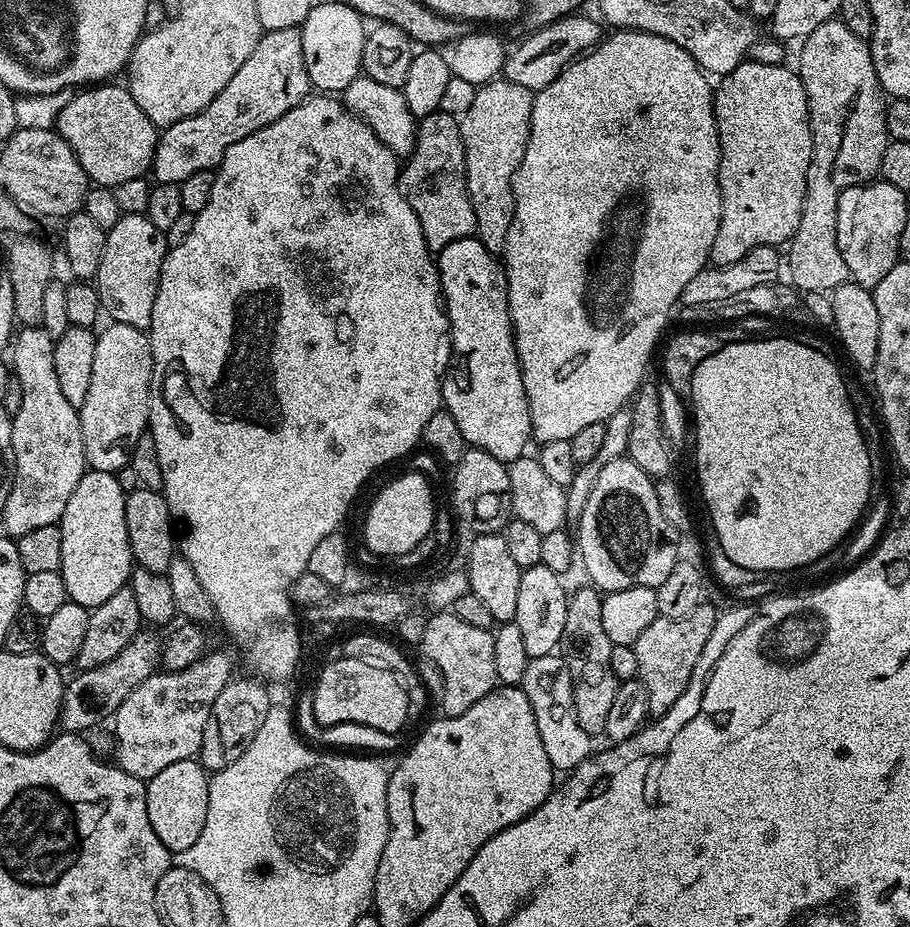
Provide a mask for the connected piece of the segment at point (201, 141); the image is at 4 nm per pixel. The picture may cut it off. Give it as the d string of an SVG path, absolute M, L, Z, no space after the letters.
M299 28L265 31L250 58L242 62L238 74L222 86L222 94L198 114L182 118L159 133L150 176L156 184L180 184L198 170L207 172L219 168L226 150L242 138L250 138L254 130L278 122L286 110L292 110L310 95L306 62L302 58L302 38Z

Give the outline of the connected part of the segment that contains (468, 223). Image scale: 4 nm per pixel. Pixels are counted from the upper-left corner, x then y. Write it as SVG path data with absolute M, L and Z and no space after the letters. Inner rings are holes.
M439 110L419 117L414 150L403 161L398 179L400 193L410 202L410 210L418 214L422 238L426 238L426 246L433 254L450 246L450 242L458 242L475 233L474 206L468 193L464 143L457 117Z

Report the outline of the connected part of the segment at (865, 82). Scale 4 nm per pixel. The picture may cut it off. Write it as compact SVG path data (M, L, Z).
M831 18L822 21L814 31L805 36L800 48L800 68L798 67L798 75L802 86L806 90L806 98L808 99L808 120L812 124L812 157L810 158L810 170L806 178L806 194L804 195L804 205L802 206L802 218L798 222L798 230L793 234L790 243L787 245L788 256L786 252L786 272L790 277L790 283L793 288L801 293L806 292L827 292L831 293L832 289L837 288L839 284L845 283L849 279L846 270L846 262L842 262L842 250L838 250L838 198L843 188L848 188L851 184L862 184L871 181L873 177L879 173L882 166L882 154L886 154L886 146L890 139L888 135L888 127L886 126L886 118L884 110L886 107L886 96L878 82L878 74L874 70L874 62L872 61L872 50L868 40L858 38L858 34L854 34L854 30L850 30L840 19Z

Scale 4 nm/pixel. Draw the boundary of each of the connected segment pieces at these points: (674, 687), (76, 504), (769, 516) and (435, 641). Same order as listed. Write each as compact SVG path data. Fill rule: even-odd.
M705 602L698 606L698 610L694 610L694 614L686 614L686 618L657 616L638 637L634 646L638 654L638 678L642 686L646 686L649 717L664 716L666 710L670 710L670 706L682 698L694 674L694 666L698 666L698 658L702 658L702 650L706 650L706 642L710 642L710 634L714 634L717 619L718 608L711 602Z
M85 471L78 486L74 486L74 494L70 494L66 510L58 521L62 530L62 566L59 571L62 582L66 582L66 594L71 603L81 604L89 610L97 608L129 583L134 561L130 538L127 536L125 495L115 475L110 472Z
M772 336L769 340L738 340L710 354L710 358L706 358L706 362L694 370L690 408L693 413L696 411L696 472L700 475L700 492L704 495L712 528L716 531L715 543L720 544L722 550L726 550L726 554L738 562L738 566L761 574L788 572L791 568L800 568L803 564L822 559L848 531L847 536L857 527L870 504L868 495L872 492L872 456L868 453L860 420L852 409L844 376L826 353L800 340L787 340L784 336Z
M440 610L427 617L426 634L422 634L418 648L440 671L440 680L444 683L440 708L444 716L466 714L466 710L470 710L478 698L486 698L486 694L498 687L494 670L494 635L489 629L470 626L452 611Z

